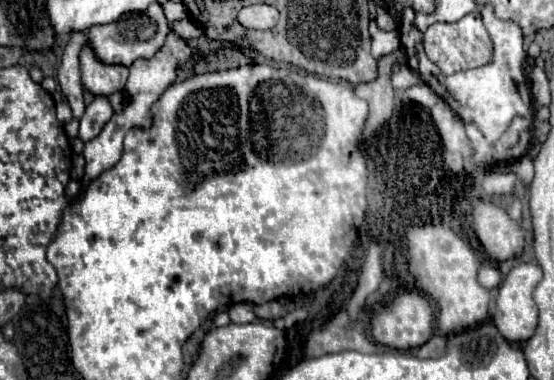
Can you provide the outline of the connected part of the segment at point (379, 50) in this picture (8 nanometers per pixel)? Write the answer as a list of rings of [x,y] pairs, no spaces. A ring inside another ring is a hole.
[[[374,19],[370,21],[370,35],[372,35],[372,55],[376,59],[380,59],[386,53],[392,53],[392,49],[396,49],[400,43],[398,31],[380,31]]]

